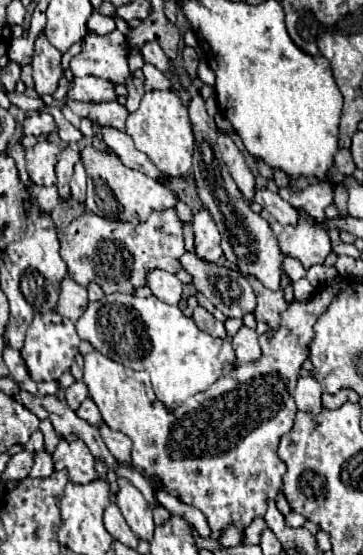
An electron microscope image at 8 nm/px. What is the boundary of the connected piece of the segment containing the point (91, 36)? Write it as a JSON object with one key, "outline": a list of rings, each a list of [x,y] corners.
{"outline":[[[88,30],[88,34],[82,40],[82,50],[76,56],[72,56],[72,60],[70,60],[70,68],[72,68],[74,76],[98,76],[98,78],[104,78],[104,80],[112,80],[114,84],[128,84],[130,90],[128,90],[126,108],[130,112],[134,112],[138,108],[140,98],[144,94],[144,82],[142,82],[142,78],[134,78],[130,74],[130,68],[128,68],[128,42],[126,42],[126,36],[120,30],[108,32],[104,36]]]}

